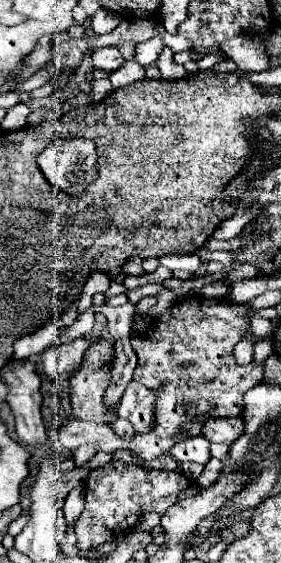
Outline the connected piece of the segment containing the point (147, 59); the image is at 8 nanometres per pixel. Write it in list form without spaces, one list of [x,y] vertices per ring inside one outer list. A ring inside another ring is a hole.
[[[154,37],[146,43],[138,43],[136,45],[136,53],[134,53],[134,61],[144,65],[144,67],[150,67],[162,53],[164,45],[162,45],[162,39],[160,37]]]

